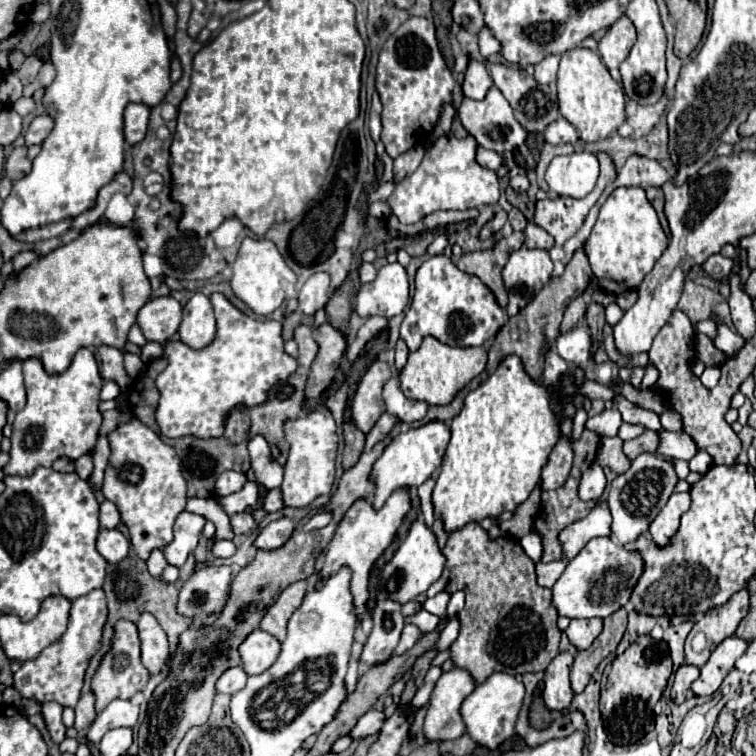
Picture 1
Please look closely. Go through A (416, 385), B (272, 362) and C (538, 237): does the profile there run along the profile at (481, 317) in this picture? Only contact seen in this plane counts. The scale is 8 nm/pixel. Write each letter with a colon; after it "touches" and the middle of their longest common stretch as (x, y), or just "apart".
A: touches (446, 344)
B: apart
C: apart

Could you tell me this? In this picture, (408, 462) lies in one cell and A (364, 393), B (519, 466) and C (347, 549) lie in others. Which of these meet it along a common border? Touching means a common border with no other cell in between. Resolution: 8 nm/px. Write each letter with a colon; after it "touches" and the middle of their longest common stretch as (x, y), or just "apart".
A: apart
B: touches (445, 452)
C: touches (388, 497)

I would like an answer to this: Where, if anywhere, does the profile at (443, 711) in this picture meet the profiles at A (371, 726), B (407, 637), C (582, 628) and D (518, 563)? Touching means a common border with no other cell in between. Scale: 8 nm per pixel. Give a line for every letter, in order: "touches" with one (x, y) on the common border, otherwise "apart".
A: apart
B: apart
C: apart
D: touches (468, 671)

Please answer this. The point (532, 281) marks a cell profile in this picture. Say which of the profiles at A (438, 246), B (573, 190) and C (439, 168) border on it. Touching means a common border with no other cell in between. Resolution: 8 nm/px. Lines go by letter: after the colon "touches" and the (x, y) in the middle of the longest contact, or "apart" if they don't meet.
A: apart
B: apart
C: apart

